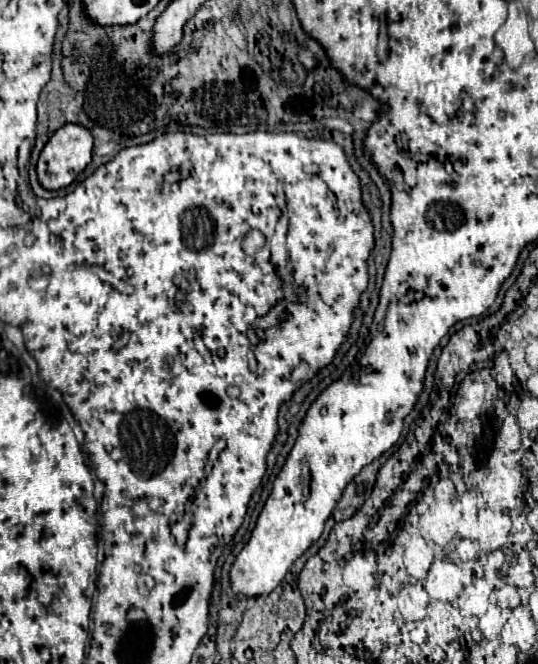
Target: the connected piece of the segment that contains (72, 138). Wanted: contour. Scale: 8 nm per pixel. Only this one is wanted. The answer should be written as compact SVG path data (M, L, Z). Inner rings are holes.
M66 123L62 125L46 143L46 147L40 153L38 159L38 181L44 189L62 189L68 187L66 183L74 181L78 173L84 171L84 167L92 161L92 147L94 147L94 137L92 133L78 123Z

